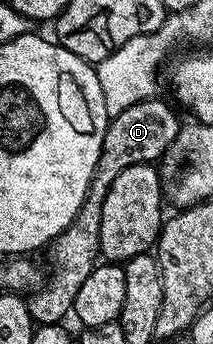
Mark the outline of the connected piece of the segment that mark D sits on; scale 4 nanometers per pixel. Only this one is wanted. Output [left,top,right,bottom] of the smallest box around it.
[26,97,180,325]

